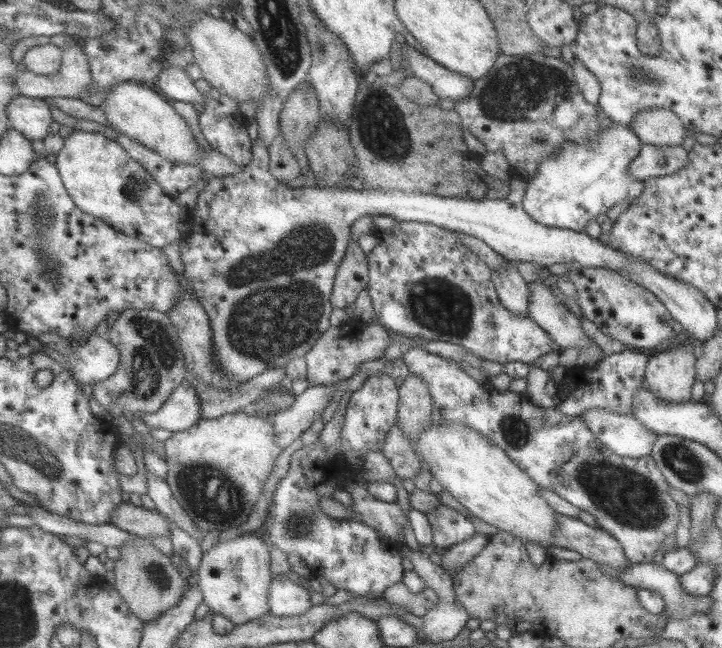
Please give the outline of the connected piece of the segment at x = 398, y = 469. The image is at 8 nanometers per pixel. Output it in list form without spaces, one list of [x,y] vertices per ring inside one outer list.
[[[397,423],[391,427],[382,446],[382,453],[398,477],[413,479],[417,475],[421,467],[420,460],[413,452],[407,435],[399,429]]]

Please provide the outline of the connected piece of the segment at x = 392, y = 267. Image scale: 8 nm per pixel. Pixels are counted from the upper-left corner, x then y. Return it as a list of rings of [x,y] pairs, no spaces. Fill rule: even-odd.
[[[397,221],[390,230],[387,230],[387,232],[377,232],[377,244],[375,244],[373,250],[367,254],[366,262],[369,265],[366,292],[369,293],[373,312],[376,312],[378,322],[392,335],[396,334],[401,337],[423,337],[424,339],[429,340],[439,340],[441,338],[443,342],[452,342],[453,344],[462,346],[465,350],[471,352],[479,359],[498,361],[501,364],[518,361],[531,366],[540,356],[542,357],[547,353],[560,351],[557,343],[553,342],[553,339],[547,336],[547,332],[545,332],[545,330],[543,330],[531,317],[528,315],[513,315],[513,313],[507,311],[507,309],[500,304],[492,284],[492,274],[489,270],[489,266],[484,264],[464,245],[461,245],[455,232],[419,221]]]

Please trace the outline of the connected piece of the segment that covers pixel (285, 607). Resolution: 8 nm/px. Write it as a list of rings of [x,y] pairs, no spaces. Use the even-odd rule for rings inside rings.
[[[287,575],[274,577],[270,596],[270,613],[275,616],[304,615],[314,606],[308,588],[289,580]]]

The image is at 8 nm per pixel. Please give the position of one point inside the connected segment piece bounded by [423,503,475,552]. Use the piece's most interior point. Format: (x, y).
(448, 527)

